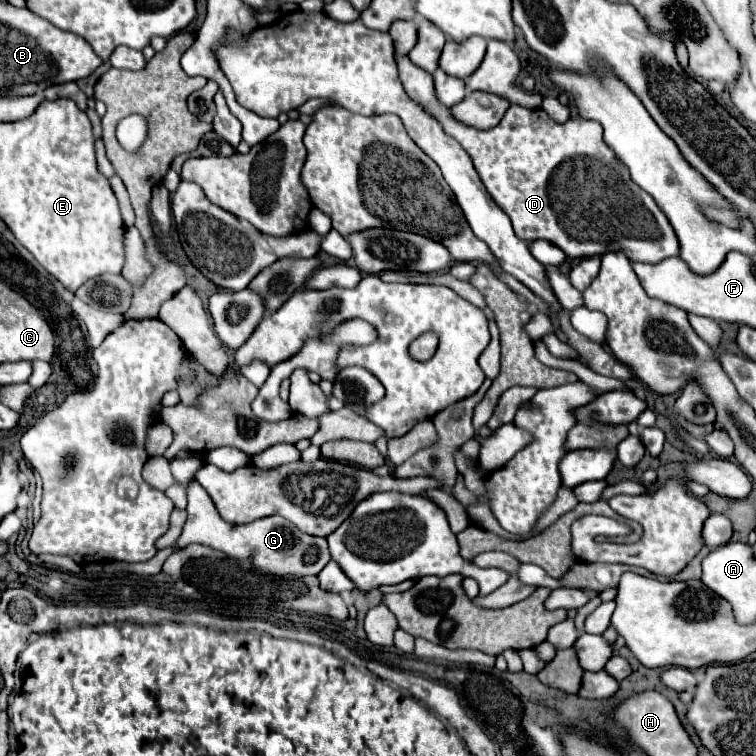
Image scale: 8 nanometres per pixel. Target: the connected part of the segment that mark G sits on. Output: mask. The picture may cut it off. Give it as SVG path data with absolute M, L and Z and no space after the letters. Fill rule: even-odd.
M152 457L146 461L144 471L142 471L144 481L148 485L152 485L154 489L166 490L166 495L180 509L186 507L186 489L188 489L188 521L186 521L182 537L178 541L178 549L184 549L186 545L192 545L192 543L202 543L206 547L214 547L214 549L226 553L228 559L244 561L244 559L252 557L252 565L256 569L260 569L262 573L270 575L270 577L280 577L280 579L286 575L292 575L292 577L318 575L324 569L324 565L330 561L326 539L312 537L312 535L298 531L288 519L274 515L274 517L258 519L248 525L230 525L230 523L222 521L210 495L200 487L198 481L194 481L194 475L202 465L204 465L204 461L196 459L196 457L174 459L174 461L166 461L162 457ZM172 475L174 475L174 479L172 479Z

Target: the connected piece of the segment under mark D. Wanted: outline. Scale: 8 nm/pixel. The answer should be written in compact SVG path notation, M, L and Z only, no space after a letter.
M398 57L398 73L400 81L410 95L410 99L424 105L434 117L440 119L444 131L454 137L462 149L470 155L474 169L478 171L486 191L496 201L496 205L510 217L514 233L522 241L546 239L558 249L562 249L568 261L604 255L608 251L622 251L630 261L646 261L658 263L668 257L676 257L680 251L680 243L672 225L668 223L664 211L654 203L654 199L642 191L628 173L628 167L614 155L614 151L602 139L602 127L588 119L568 119L564 125L554 123L542 109L524 109L512 105L510 111L502 117L500 125L478 131L474 127L466 127L454 119L450 119L448 107L442 107L438 99L434 99L432 91L432 75L410 63L408 57Z

